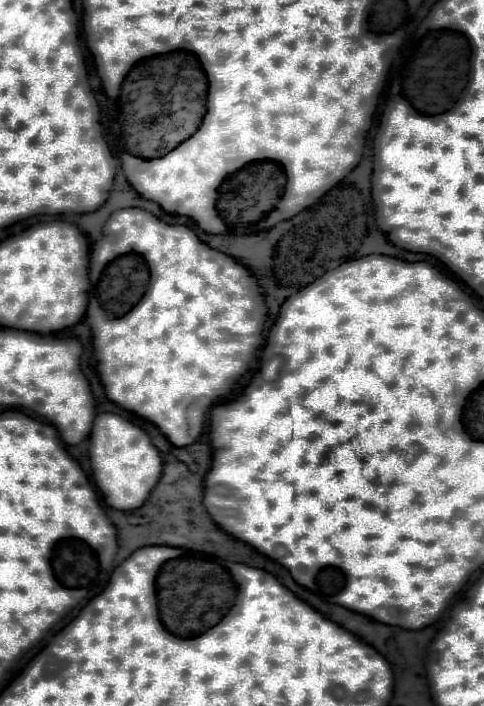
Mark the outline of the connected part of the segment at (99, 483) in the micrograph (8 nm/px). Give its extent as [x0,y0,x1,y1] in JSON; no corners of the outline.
[90,413,162,511]

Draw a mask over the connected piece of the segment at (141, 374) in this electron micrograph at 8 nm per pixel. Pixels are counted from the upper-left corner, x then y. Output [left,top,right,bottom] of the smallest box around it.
[87,209,268,447]

